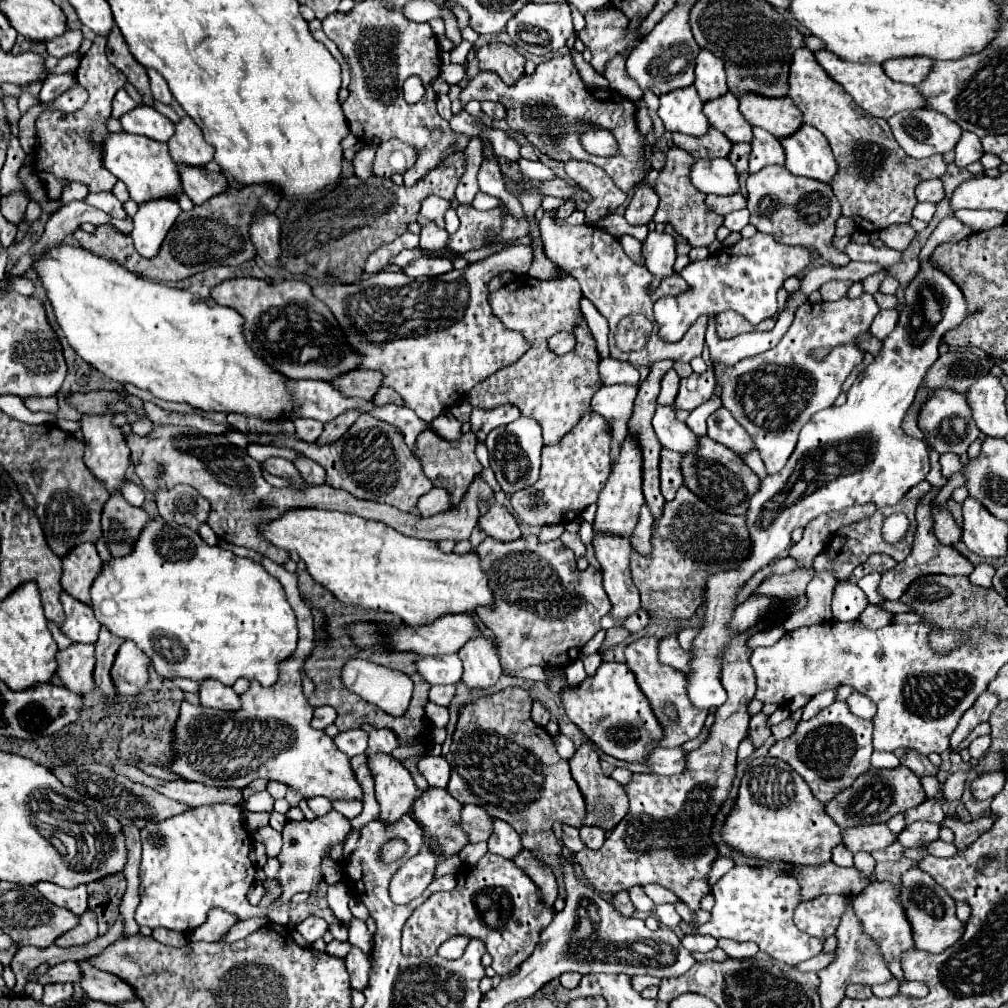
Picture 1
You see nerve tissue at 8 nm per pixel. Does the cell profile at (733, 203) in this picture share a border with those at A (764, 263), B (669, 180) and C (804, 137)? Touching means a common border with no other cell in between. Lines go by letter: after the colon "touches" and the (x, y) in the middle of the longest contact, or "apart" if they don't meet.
A: apart
B: touches (710, 208)
C: apart

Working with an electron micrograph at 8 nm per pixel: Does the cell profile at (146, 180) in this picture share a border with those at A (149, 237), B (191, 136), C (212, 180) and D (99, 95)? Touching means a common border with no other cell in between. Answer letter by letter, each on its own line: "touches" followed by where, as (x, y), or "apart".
A: touches (157, 197)
B: touches (170, 154)
C: touches (178, 177)
D: touches (101, 161)

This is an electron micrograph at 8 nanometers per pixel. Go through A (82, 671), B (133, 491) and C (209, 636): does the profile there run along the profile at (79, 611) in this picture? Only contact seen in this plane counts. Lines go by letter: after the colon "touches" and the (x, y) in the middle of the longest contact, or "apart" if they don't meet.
A: touches (83, 642)
B: apart
C: touches (93, 614)

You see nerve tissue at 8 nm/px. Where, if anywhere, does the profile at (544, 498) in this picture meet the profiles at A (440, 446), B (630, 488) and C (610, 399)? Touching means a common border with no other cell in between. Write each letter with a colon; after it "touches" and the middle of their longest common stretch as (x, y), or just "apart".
A: apart
B: touches (603, 485)
C: touches (610, 448)

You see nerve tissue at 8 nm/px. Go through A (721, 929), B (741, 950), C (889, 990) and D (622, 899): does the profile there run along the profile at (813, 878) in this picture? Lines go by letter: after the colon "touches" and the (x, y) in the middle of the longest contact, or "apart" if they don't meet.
A: touches (799, 883)
B: apart
C: apart
D: apart

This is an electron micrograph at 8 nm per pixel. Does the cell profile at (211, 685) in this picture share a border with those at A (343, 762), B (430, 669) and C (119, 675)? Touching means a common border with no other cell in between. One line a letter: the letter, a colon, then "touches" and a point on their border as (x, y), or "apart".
A: touches (222, 708)
B: apart
C: apart

